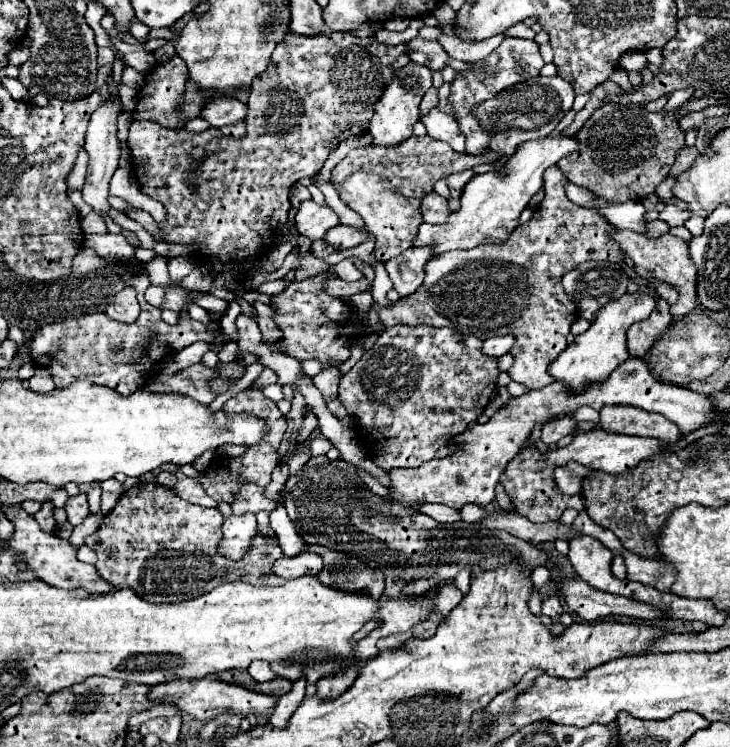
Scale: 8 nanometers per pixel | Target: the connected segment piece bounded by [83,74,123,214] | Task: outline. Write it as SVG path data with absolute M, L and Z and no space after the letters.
M113 74L107 76L109 86L109 98L91 114L89 120L89 128L87 128L87 136L85 136L85 150L89 152L89 168L87 168L87 180L83 186L83 200L95 210L95 212L109 212L109 180L113 176L113 172L117 170L117 162L121 156L121 148L119 148L119 138L117 138L117 118L123 110L121 106L121 98L119 98L119 90L117 90L117 82L113 78Z

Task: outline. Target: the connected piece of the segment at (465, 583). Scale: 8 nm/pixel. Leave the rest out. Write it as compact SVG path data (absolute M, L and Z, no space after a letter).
M461 568L459 570L459 574L455 576L455 586L463 592L463 594L467 594L469 592L469 578L471 578L471 570L465 570L465 568Z

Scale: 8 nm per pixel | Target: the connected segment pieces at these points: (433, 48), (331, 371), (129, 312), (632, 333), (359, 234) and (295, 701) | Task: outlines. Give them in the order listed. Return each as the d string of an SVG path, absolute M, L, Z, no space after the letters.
M413 38L409 42L409 56L413 62L429 68L429 70L443 70L451 56L443 50L439 42L429 42L421 38Z
M327 364L327 366L313 378L313 384L321 390L325 402L337 398L339 380L341 380L341 370L339 370L339 368L341 368L341 364Z
M131 286L123 288L119 294L115 294L113 302L107 306L105 314L113 320L133 324L139 316L139 302L135 298L135 290Z
M659 300L655 310L649 314L649 318L631 324L627 330L627 348L631 358L643 358L647 350L653 346L653 342L669 328L673 316L669 312L669 304L665 300Z
M339 224L335 228L331 228L327 234L325 234L325 242L327 244L333 244L335 248L353 248L353 246L359 246L363 244L367 238L369 238L369 230L367 228L353 228L353 226L345 226L345 224Z
M305 678L297 680L297 682L293 684L291 692L289 692L289 694L283 694L283 696L279 698L279 702L277 702L273 714L269 716L269 724L277 726L277 728L281 728L283 724L287 724L289 718L291 718L291 714L293 714L293 712L297 710L297 706L301 704L303 696L305 696Z

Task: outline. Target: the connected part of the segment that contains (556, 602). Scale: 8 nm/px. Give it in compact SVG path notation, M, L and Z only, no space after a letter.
M557 596L545 598L543 600L543 614L551 616L553 618L553 624L557 626L557 618L563 614L563 602L561 602L561 598L557 598Z

